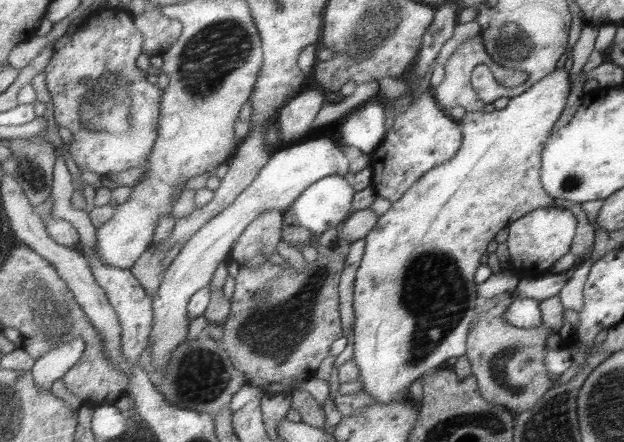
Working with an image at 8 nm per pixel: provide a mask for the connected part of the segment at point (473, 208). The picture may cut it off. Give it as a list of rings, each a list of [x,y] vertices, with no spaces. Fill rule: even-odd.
[[[560,67],[518,97],[508,99],[504,109],[486,109],[474,113],[466,111],[460,119],[460,151],[446,163],[440,163],[436,169],[424,173],[388,209],[388,213],[380,217],[374,231],[366,237],[366,251],[358,267],[354,295],[354,359],[360,369],[364,391],[376,399],[376,407],[408,399],[406,389],[426,369],[438,367],[442,361],[446,363],[446,359],[458,359],[464,355],[468,327],[472,325],[476,307],[480,305],[474,275],[482,265],[480,255],[486,251],[488,241],[494,239],[494,235],[510,221],[516,221],[534,209],[554,207],[554,197],[550,197],[540,183],[542,149],[568,101],[574,79],[574,71]]]

